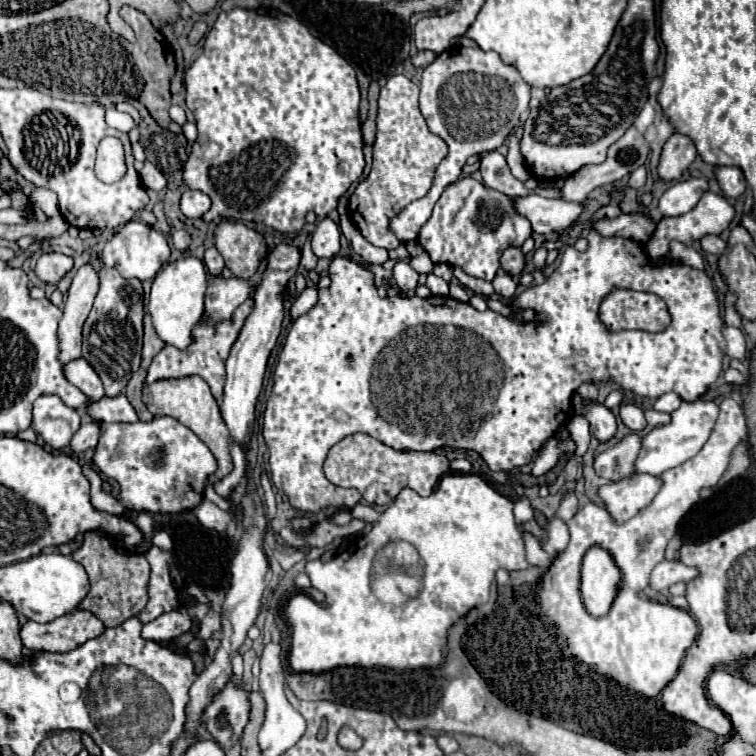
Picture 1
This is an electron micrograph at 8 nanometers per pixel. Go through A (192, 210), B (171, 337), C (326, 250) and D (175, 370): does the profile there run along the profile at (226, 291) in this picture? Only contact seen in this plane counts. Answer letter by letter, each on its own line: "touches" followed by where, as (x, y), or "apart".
A: apart
B: touches (204, 298)
C: apart
D: touches (230, 314)

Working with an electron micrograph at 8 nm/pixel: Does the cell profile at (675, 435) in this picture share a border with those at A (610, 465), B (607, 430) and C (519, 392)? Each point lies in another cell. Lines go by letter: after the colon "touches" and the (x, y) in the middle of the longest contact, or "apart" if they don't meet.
A: touches (637, 455)
B: apart
C: touches (691, 401)

